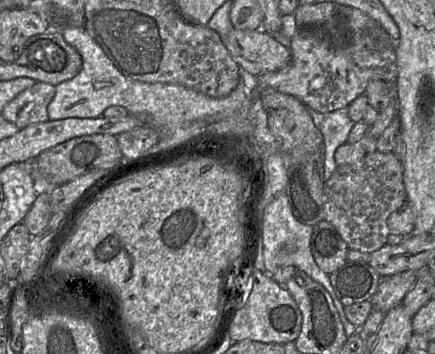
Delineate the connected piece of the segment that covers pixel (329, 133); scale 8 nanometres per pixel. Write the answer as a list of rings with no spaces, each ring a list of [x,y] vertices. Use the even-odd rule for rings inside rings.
[[[348,108],[319,114],[312,113],[313,121],[323,136],[324,151],[324,180],[327,181],[337,169],[335,152],[337,148],[345,143],[354,122],[348,115]]]

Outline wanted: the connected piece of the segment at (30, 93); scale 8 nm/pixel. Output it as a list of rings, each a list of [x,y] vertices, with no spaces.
[[[36,82],[11,100],[2,115],[19,129],[49,121],[47,108],[53,100],[56,87],[44,82]]]

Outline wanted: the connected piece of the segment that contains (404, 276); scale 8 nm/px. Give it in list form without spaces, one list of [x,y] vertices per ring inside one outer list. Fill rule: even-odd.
[[[412,270],[382,277],[377,291],[370,299],[373,309],[386,314],[394,307],[402,304],[407,292],[414,286],[416,279],[417,272]]]

